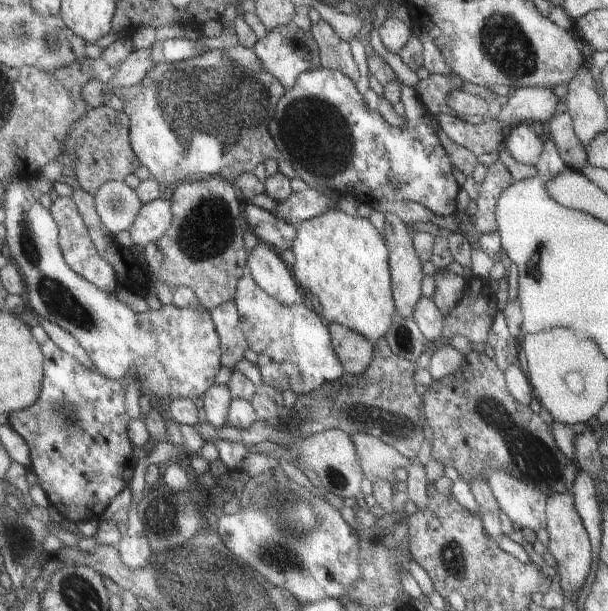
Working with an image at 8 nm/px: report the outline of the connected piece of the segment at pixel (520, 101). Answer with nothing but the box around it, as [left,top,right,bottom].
[494,86,559,134]

